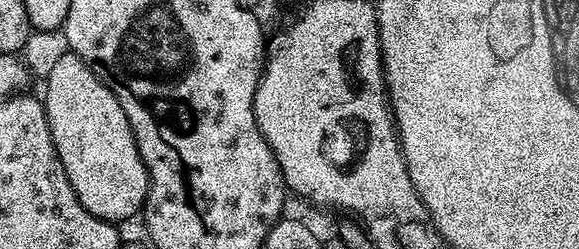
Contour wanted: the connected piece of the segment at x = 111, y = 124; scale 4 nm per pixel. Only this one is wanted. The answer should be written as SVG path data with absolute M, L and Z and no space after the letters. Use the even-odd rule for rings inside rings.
M70 49L66 51L63 57L58 58L58 62L55 62L53 69L50 70L45 78L45 84L47 84L47 92L42 92L41 98L49 121L49 133L53 137L57 157L61 157L61 165L65 165L65 177L69 177L69 185L73 185L73 193L77 193L77 201L81 201L81 205L85 205L85 209L89 209L89 213L93 213L93 217L101 217L106 223L119 225L122 224L122 219L131 219L134 215L136 218L143 210L143 202L147 200L147 190L151 182L147 176L145 161L137 149L137 141L133 137L129 117L125 117L125 109L121 109L121 101L117 101L117 97L113 97L111 90L92 73L89 65L85 65L85 61L81 61L81 57L77 57Z

